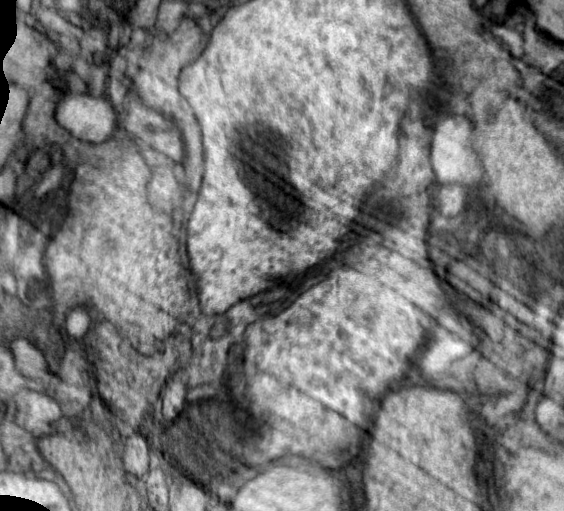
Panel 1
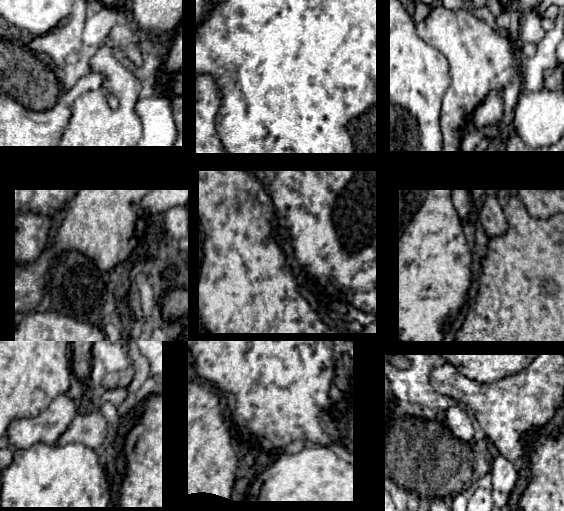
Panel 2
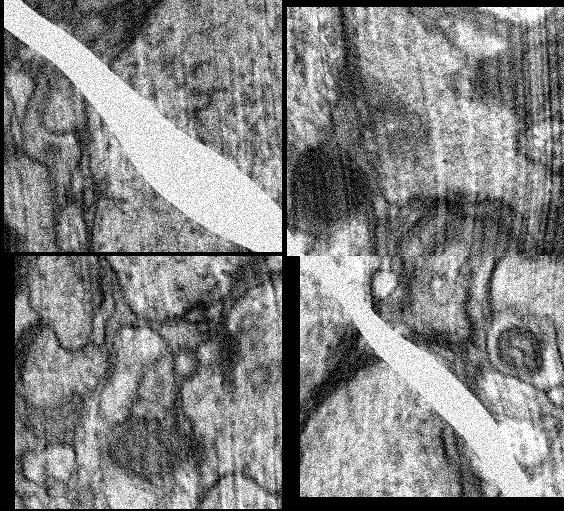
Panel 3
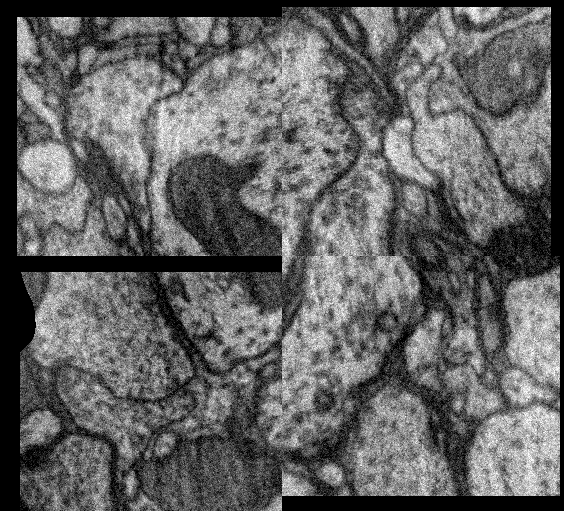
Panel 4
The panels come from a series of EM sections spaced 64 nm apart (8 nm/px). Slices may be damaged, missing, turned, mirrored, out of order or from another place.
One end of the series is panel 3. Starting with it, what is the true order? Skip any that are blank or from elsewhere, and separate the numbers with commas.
3, 1, 2, 4

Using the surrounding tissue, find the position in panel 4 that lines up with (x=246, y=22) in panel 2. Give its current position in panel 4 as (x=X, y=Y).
(x=324, y=64)

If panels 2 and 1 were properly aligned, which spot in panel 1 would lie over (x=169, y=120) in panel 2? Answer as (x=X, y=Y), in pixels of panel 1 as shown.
(x=435, y=142)

